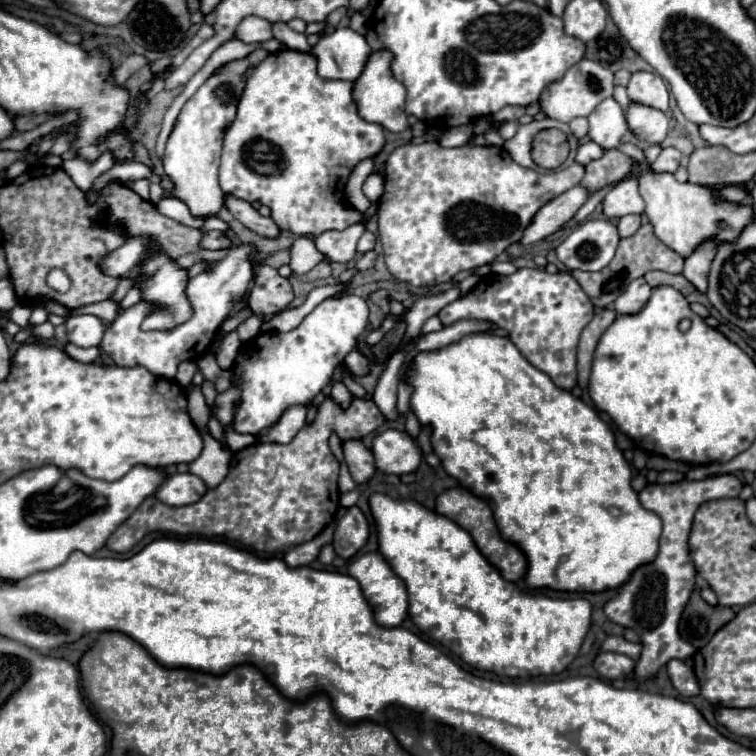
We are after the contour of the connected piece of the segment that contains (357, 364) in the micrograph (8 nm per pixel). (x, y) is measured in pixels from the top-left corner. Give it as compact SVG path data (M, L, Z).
M357 349L347 355L345 365L349 367L349 371L351 371L353 375L365 375L365 373L367 373L367 359L365 359Z

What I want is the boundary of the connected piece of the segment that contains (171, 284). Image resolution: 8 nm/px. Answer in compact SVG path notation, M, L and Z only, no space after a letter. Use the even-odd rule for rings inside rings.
M127 235L125 243L107 253L101 261L99 267L105 275L109 277L119 277L119 279L131 279L131 281L139 281L137 283L139 291L141 291L141 301L151 305L149 315L145 317L145 321L141 323L143 331L169 331L181 323L185 323L191 315L191 303L187 301L187 283L189 283L189 275L185 269L181 269L175 259L167 257L161 249L161 245L151 245L151 237L131 237Z

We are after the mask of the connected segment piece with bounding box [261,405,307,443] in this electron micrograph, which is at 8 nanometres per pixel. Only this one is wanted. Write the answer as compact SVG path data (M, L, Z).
M293 405L289 407L281 419L261 437L263 443L289 443L299 429L305 427L305 415L307 409L303 405Z

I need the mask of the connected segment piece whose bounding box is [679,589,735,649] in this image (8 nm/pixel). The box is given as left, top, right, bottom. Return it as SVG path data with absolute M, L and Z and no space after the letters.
M695 589L689 605L685 607L685 611L681 615L679 631L685 641L689 641L693 647L701 649L733 617L735 617L735 613L731 607L711 607L701 599L699 589Z

